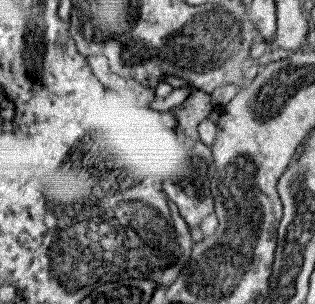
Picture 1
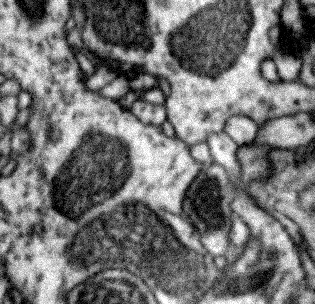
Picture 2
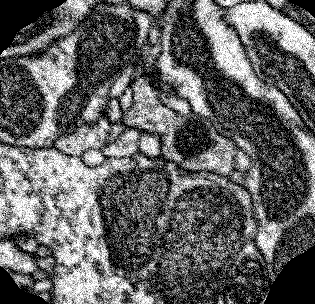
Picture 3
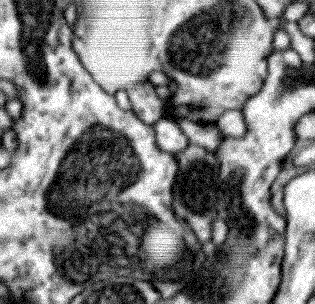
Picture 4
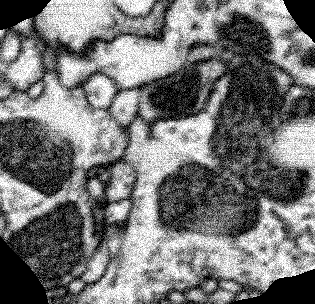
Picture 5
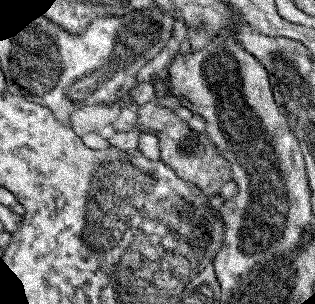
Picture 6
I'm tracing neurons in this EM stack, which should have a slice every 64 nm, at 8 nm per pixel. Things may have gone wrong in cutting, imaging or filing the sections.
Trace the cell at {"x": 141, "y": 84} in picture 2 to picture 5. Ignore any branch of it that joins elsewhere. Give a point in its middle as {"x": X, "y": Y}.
{"x": 96, "y": 185}

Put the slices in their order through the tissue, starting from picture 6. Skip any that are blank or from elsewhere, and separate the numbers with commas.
6, 3, 1, 4, 5, 2

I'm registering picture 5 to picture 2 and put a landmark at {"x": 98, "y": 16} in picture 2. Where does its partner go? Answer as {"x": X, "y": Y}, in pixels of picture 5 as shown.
{"x": 60, "y": 264}

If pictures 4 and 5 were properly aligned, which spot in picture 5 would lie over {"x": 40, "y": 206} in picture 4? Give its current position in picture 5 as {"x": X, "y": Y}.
{"x": 257, "y": 235}

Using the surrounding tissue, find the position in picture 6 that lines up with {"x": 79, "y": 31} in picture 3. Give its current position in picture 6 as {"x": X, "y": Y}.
{"x": 123, "y": 12}

